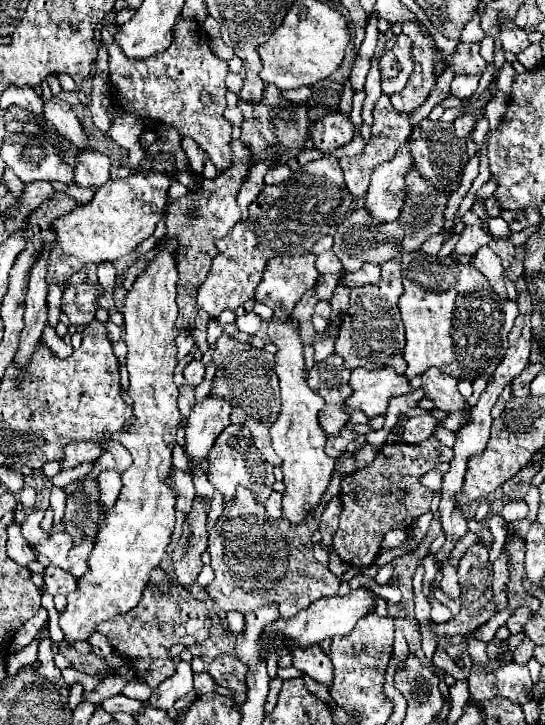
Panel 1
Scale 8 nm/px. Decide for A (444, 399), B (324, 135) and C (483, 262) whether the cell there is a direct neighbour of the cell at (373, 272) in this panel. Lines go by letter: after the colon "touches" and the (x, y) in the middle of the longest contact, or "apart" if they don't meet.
A: apart
B: apart
C: apart

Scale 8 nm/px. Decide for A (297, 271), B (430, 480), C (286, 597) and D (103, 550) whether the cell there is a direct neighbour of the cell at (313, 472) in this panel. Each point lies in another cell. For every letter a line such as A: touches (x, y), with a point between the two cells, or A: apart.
A: touches (281, 320)
B: apart
C: touches (298, 522)
D: apart

